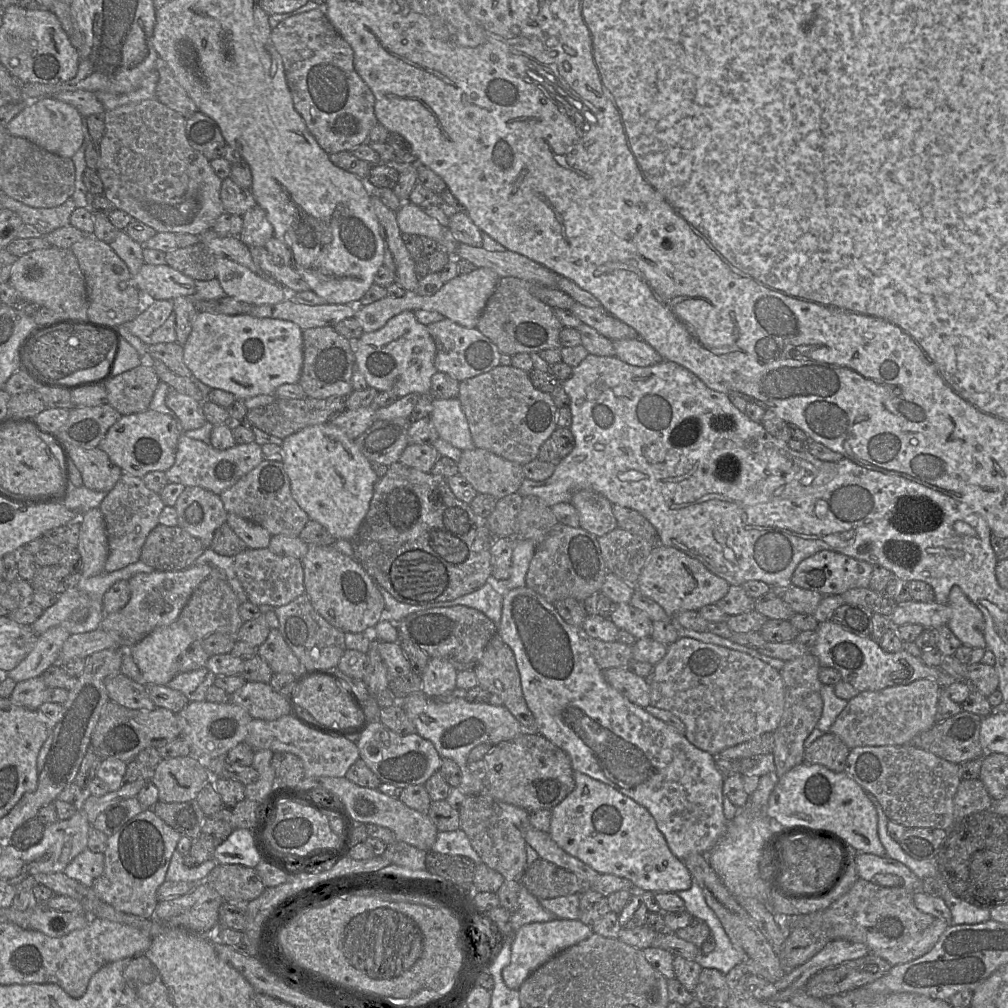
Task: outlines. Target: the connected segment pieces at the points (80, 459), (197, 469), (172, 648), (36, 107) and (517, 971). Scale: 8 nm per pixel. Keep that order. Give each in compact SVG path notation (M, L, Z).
M67 444L75 466L81 473L83 485L94 491L109 492L122 475L122 470L115 465L100 448L82 448Z
M182 432L178 439L175 462L165 471L165 475L170 483L180 483L186 487L198 486L220 495L258 466L262 460L264 458L261 446L255 442L236 444L229 449L217 450L210 444L185 436Z
M179 622L154 629L129 648L144 684L166 685L178 672L178 660L194 641Z
M54 97L40 98L18 113L6 129L11 136L24 137L51 153L71 158L84 140L81 118L78 110L68 103Z
M554 919L523 925L515 932L510 961L502 970L502 978L506 986L519 990L522 983L540 966L566 948L588 938L592 933L594 932L591 926L582 923L579 919Z

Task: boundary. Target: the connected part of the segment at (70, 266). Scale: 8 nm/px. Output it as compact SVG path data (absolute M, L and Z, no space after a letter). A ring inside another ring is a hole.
M50 246L21 255L11 267L8 282L20 299L53 310L59 315L57 319L88 319L88 295L84 275L70 248Z

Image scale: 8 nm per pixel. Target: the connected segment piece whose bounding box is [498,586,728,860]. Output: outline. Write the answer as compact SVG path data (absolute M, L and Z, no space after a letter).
M527 586L504 590L502 616L498 625L498 635L511 648L515 655L517 668L521 678L522 693L527 707L534 716L538 727L538 733L562 749L569 756L573 770L611 786L646 808L654 818L656 826L664 836L670 851L679 860L684 860L690 854L708 853L724 835L728 823L723 814L724 775L716 767L716 757L696 748L685 736L679 734L673 727L653 717L645 709L631 703L611 687L606 682L603 676L603 670L598 667L590 650L589 639L594 638L587 638L582 633L581 629L569 625L559 615L553 604Z

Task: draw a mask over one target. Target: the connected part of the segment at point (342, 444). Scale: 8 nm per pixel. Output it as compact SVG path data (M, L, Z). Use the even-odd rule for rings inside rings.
M331 423L308 426L283 439L281 448L295 501L336 539L350 541L369 510L379 479L371 462L345 432Z

